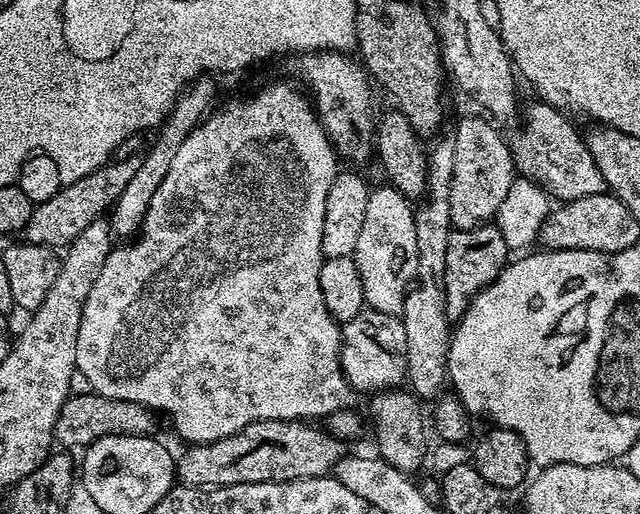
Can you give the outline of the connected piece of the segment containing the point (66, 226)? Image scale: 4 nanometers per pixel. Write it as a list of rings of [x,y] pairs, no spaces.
[[[122,156],[96,168],[96,172],[84,176],[84,180],[63,186],[56,192],[56,196],[52,196],[52,200],[44,200],[35,205],[32,220],[28,220],[22,229],[21,237],[32,244],[51,248],[69,246],[72,240],[76,240],[76,236],[80,236],[80,232],[84,232],[84,228],[88,228],[88,224],[99,221],[120,200],[120,196],[124,196],[124,188],[128,188],[128,183],[132,181],[132,176],[136,176],[141,163],[141,157]]]

